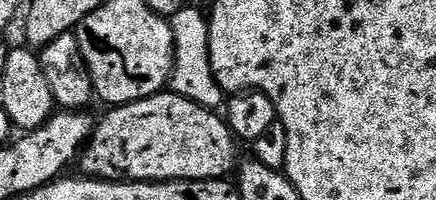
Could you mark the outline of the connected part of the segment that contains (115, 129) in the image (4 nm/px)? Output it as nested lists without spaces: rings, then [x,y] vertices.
[[[161,92],[153,96],[153,98],[143,98],[137,102],[129,102],[126,106],[118,106],[107,111],[109,114],[105,116],[101,122],[92,131],[92,137],[88,139],[79,159],[78,166],[81,166],[83,173],[89,178],[97,180],[107,180],[110,182],[210,182],[213,180],[224,180],[229,177],[228,173],[235,171],[238,166],[236,162],[236,146],[237,139],[234,137],[232,129],[228,126],[227,121],[219,113],[213,112],[211,109],[205,109],[197,103],[184,98],[175,92]]]

